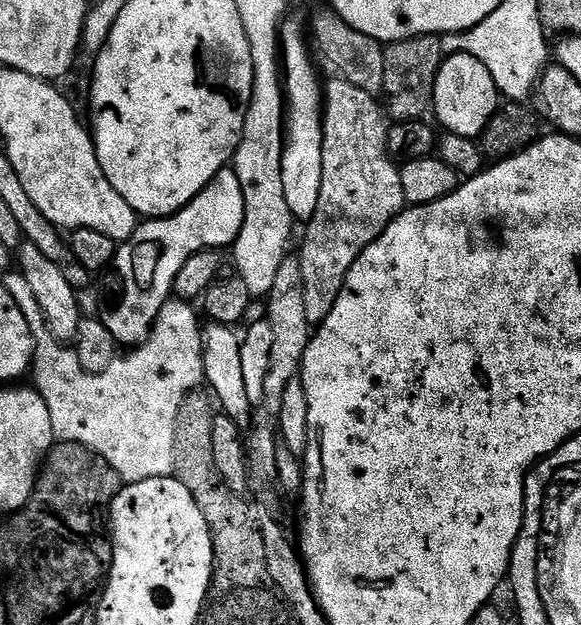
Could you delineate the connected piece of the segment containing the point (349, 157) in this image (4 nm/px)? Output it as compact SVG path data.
M334 78L324 88L324 178L320 182L320 202L316 214L305 225L306 237L300 251L304 270L304 307L312 326L324 323L328 314L332 314L340 290L347 287L352 266L358 263L366 249L381 240L394 219L407 207L402 173L399 165L390 159L388 150L388 116L383 105L374 100L377 100L375 93L360 90L360 86L352 86L352 82L341 78Z

